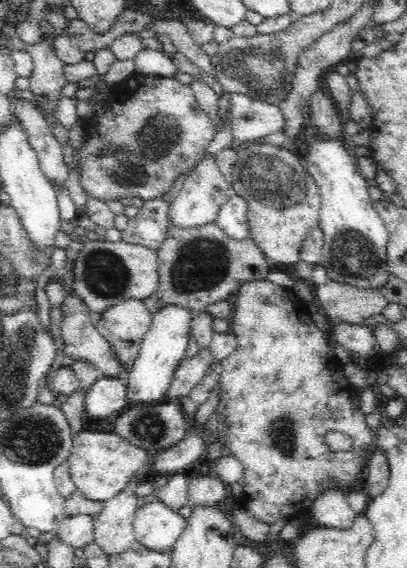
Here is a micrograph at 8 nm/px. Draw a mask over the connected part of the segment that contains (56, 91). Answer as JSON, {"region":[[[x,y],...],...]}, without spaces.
{"region":[[[41,33],[40,40],[28,48],[33,60],[33,71],[29,76],[30,90],[35,96],[41,96],[56,102],[62,97],[67,80],[64,74],[65,64],[54,51],[54,40],[58,34]]]}

